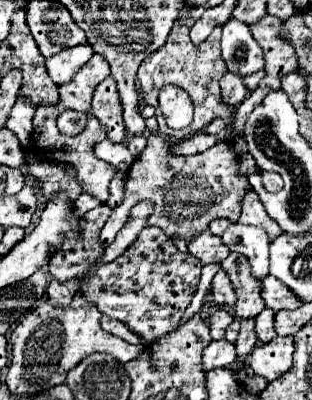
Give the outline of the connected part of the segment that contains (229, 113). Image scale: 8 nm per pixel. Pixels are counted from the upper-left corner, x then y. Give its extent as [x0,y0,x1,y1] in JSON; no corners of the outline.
[139,17,235,137]

